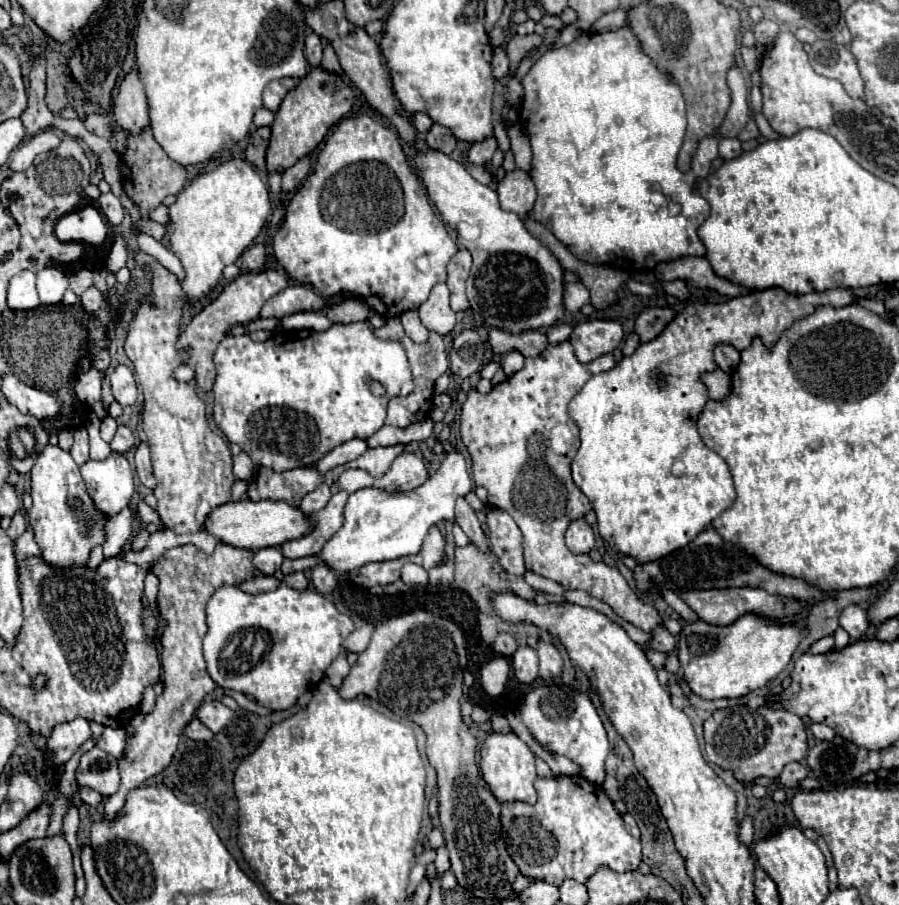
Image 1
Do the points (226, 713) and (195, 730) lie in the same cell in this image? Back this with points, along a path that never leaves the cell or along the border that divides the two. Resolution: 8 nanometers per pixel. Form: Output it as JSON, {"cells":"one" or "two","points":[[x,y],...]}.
{"cells":"two","points":[[196,715],[198,717],[198,720],[200,720],[200,722],[202,722],[202,724],[204,724],[206,728],[209,728],[215,735]]}

